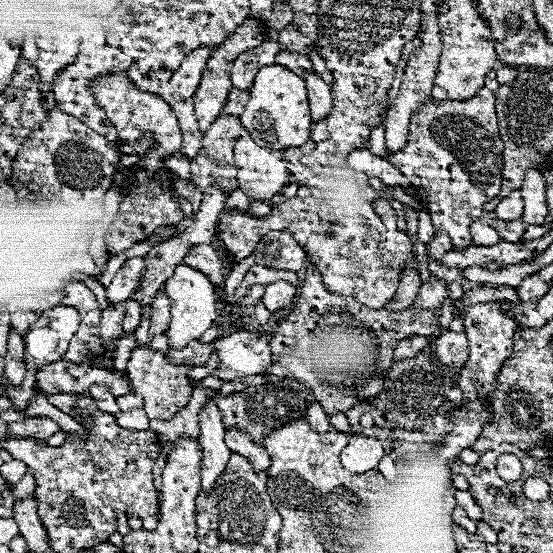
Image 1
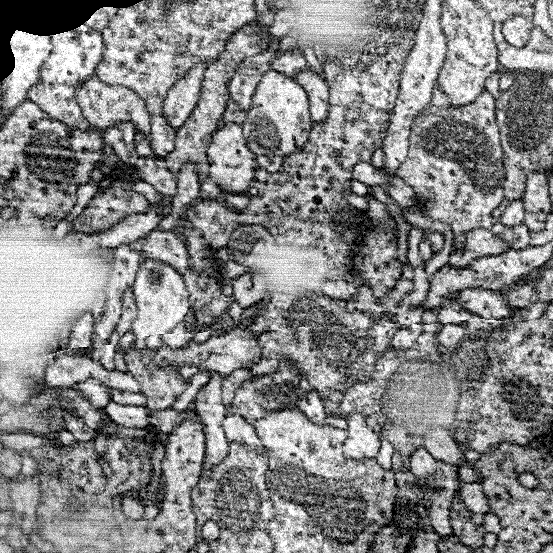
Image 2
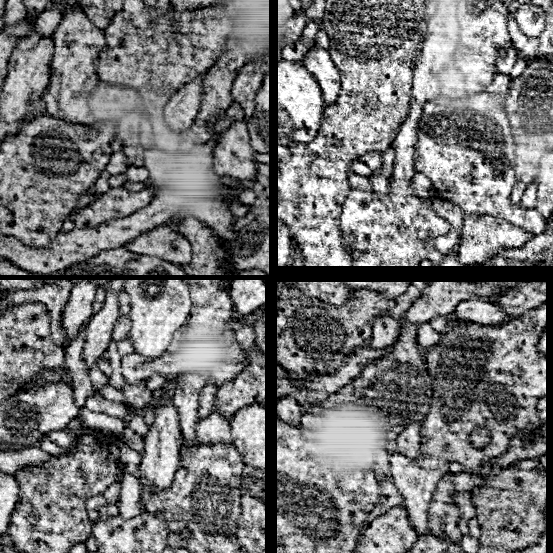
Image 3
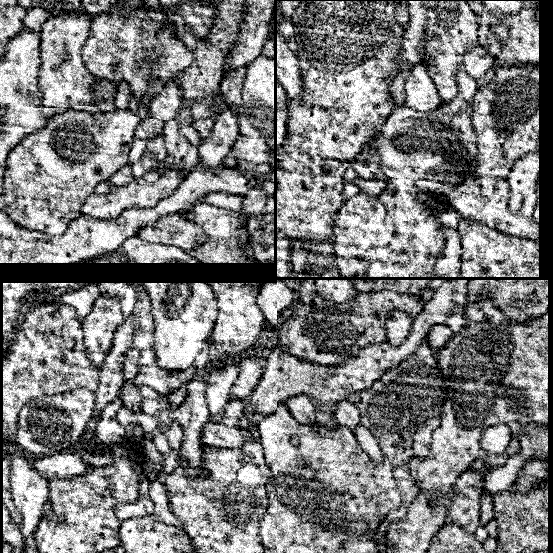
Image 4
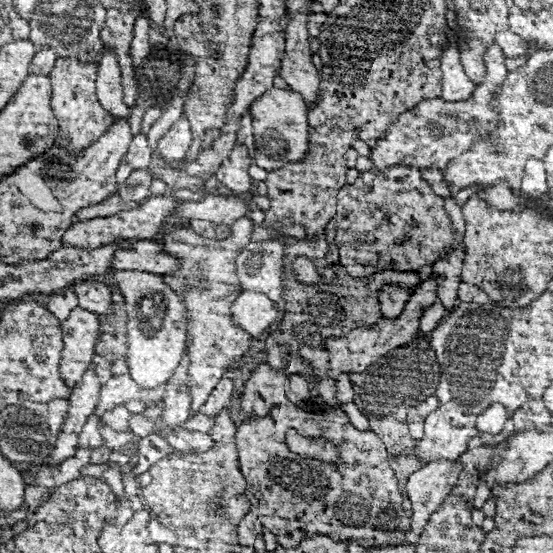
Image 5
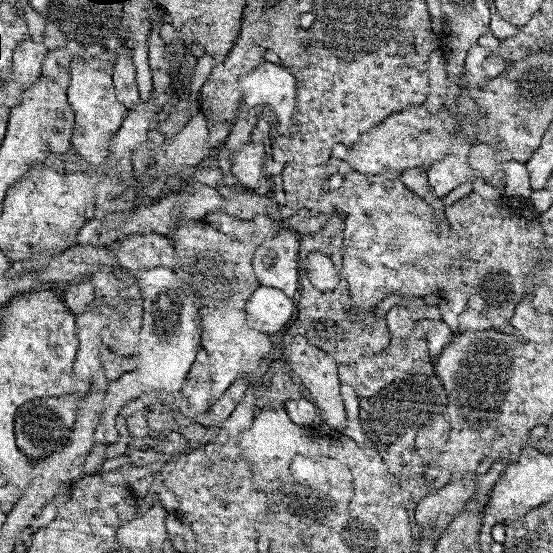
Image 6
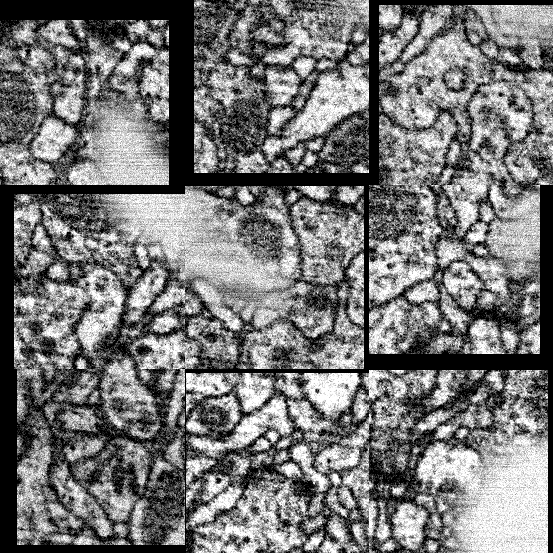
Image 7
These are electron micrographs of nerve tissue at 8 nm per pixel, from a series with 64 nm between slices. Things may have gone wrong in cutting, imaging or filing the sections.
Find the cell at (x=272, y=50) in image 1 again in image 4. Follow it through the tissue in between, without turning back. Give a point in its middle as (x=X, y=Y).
(x=231, y=88)

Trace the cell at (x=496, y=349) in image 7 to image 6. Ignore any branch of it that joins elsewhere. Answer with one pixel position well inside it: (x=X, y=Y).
(x=482, y=158)

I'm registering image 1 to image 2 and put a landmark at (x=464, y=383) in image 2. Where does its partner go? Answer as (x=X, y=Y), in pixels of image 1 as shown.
(x=465, y=392)

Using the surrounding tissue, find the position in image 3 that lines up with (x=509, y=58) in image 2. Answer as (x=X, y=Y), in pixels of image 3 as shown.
(x=523, y=46)

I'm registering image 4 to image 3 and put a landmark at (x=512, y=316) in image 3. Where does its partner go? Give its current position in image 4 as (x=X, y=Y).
(x=528, y=316)

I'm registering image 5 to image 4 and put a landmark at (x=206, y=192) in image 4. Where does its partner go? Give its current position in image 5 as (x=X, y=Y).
(x=191, y=220)

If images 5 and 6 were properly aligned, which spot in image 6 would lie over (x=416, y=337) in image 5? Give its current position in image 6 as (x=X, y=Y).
(x=424, y=362)

